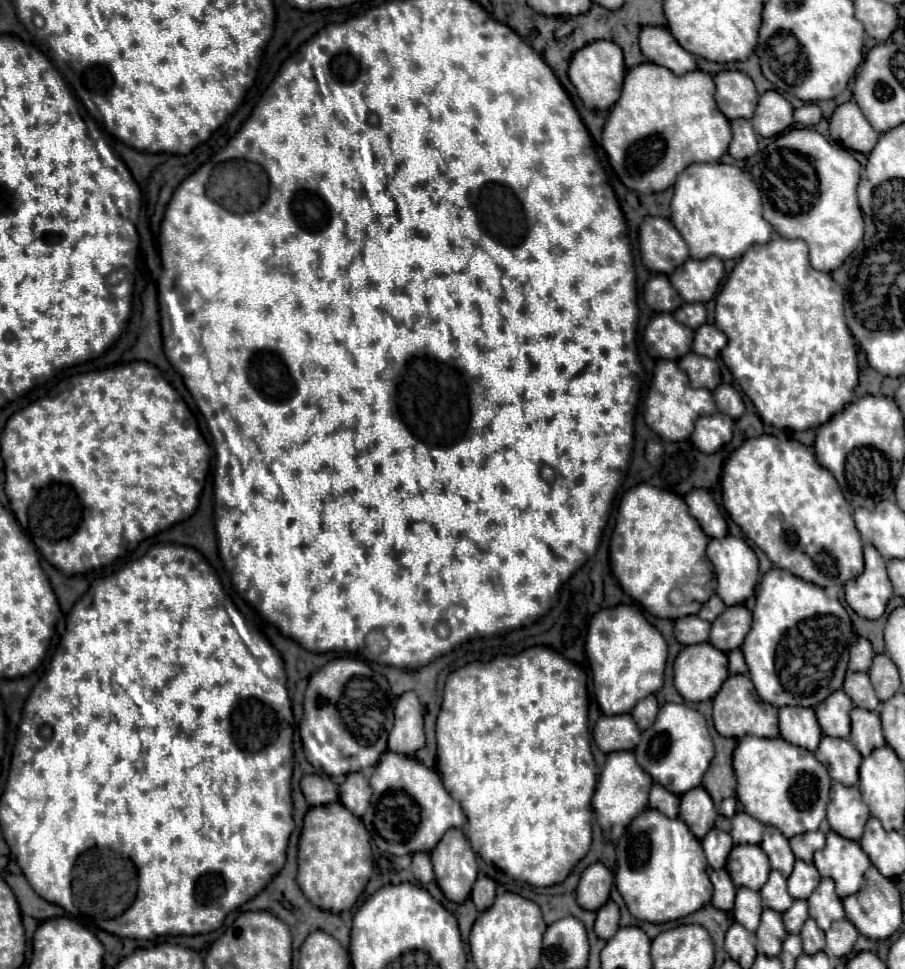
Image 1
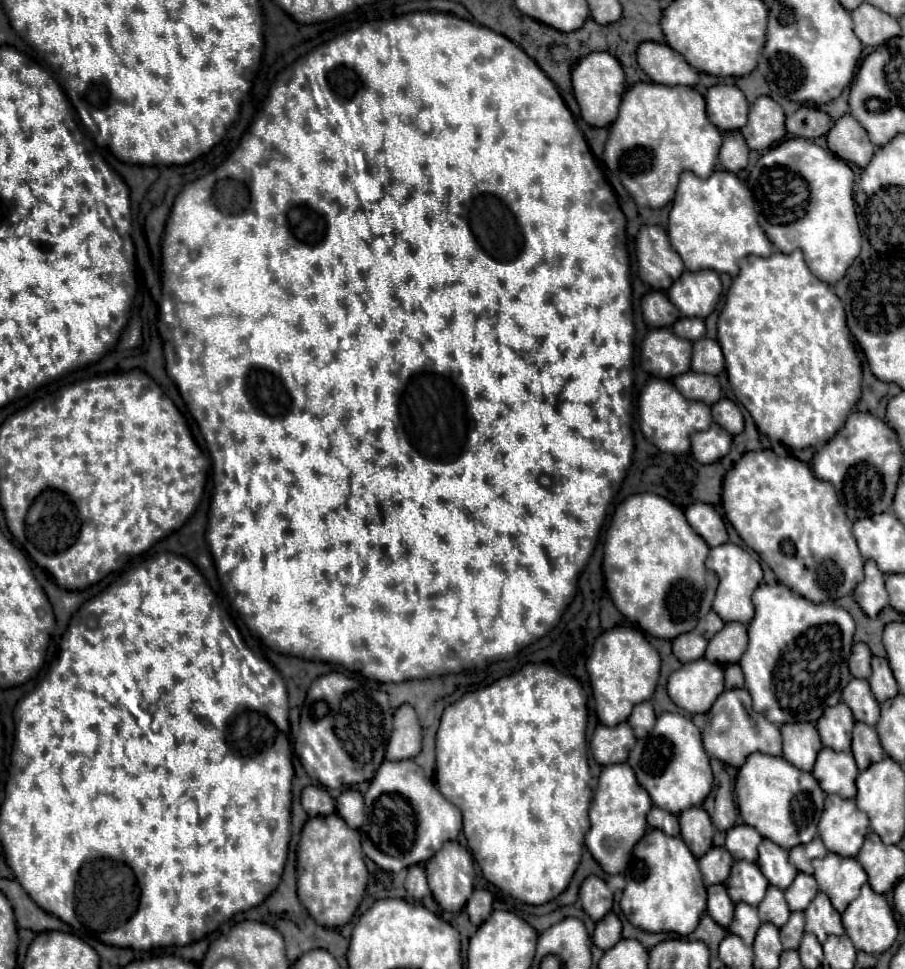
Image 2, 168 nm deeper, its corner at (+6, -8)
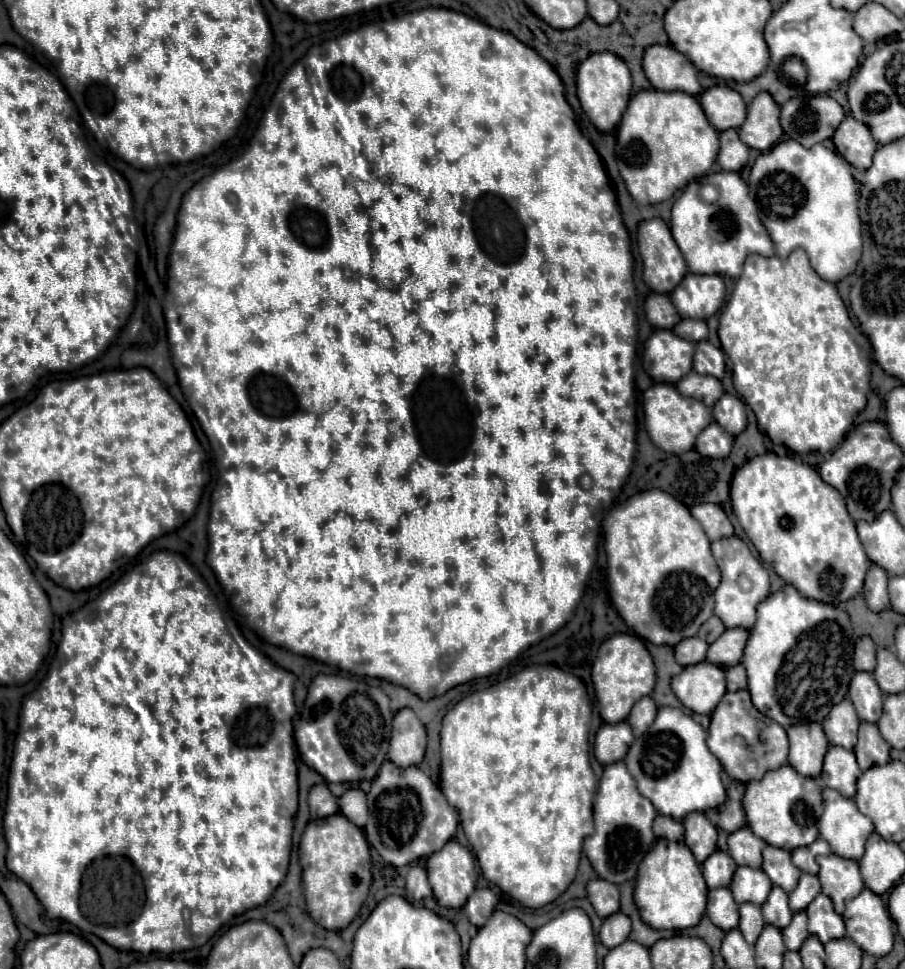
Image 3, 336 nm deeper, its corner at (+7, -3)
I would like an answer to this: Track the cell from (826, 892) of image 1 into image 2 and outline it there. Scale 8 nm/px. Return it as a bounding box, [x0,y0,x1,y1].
[804,892,844,944]

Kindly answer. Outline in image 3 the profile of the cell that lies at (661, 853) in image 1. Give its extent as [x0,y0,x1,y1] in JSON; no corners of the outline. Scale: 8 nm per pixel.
[635,839,707,929]

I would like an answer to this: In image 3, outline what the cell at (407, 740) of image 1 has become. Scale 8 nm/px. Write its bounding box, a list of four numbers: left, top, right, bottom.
[387,709,427,767]

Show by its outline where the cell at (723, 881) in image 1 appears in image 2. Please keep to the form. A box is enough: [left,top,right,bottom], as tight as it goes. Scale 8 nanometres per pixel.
[708,884,734,928]

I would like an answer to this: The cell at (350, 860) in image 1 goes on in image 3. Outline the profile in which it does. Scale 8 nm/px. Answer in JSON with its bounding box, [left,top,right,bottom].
[299,813,373,929]

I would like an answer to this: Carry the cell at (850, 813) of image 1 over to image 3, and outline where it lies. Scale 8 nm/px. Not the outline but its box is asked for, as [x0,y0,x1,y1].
[819,789,873,861]

